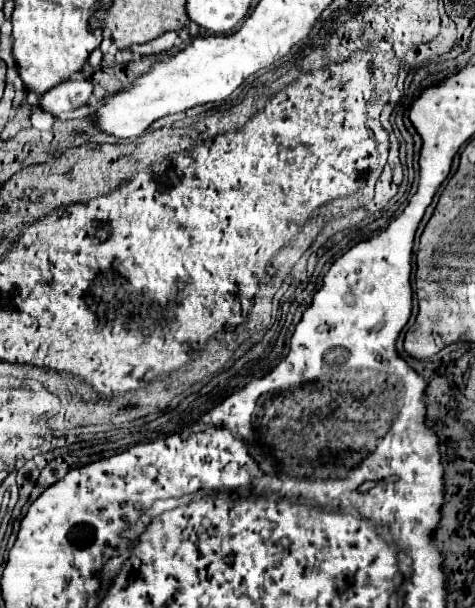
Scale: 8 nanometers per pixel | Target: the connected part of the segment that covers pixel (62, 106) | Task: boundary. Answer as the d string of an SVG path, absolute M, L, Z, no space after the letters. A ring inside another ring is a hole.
M73 77L73 81L65 81L63 85L51 89L51 93L45 93L41 97L41 107L55 117L65 117L75 109L85 107L91 95L93 85L83 77Z

